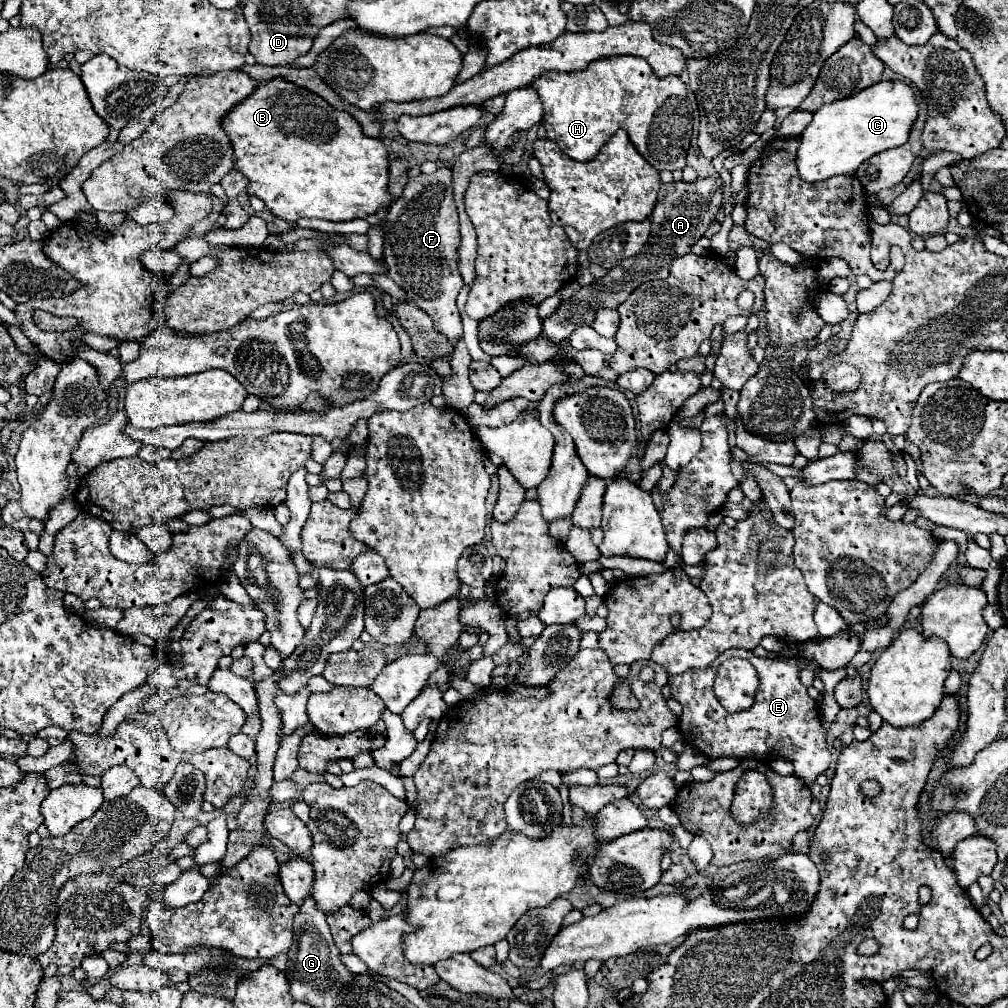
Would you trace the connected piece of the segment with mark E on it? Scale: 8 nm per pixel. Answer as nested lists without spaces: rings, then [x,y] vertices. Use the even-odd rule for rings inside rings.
[[[727,650],[719,654],[713,664],[705,670],[695,668],[679,676],[669,676],[673,688],[673,698],[681,702],[683,714],[679,730],[687,746],[697,748],[709,758],[741,758],[743,754],[757,752],[763,756],[781,756],[795,766],[795,776],[813,784],[819,774],[823,774],[831,764],[831,752],[827,748],[827,730],[821,724],[817,704],[809,698],[807,688],[799,680],[801,666],[791,660],[771,660],[757,658],[749,650]],[[745,658],[749,660],[759,674],[759,690],[755,704],[739,714],[727,712],[713,694],[715,670],[723,660]]]

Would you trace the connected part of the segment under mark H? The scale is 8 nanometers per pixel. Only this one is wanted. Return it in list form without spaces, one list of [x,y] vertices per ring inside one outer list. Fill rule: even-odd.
[[[615,56],[615,60],[597,60],[587,68],[587,72],[547,72],[531,84],[545,106],[543,124],[549,140],[553,140],[569,158],[577,162],[593,160],[601,146],[615,134],[615,130],[623,128],[629,134],[629,140],[637,148],[637,152],[657,170],[683,170],[687,166],[687,150],[691,142],[691,102],[687,98],[687,88],[679,76],[657,78],[651,72],[651,66],[643,58],[635,56]]]

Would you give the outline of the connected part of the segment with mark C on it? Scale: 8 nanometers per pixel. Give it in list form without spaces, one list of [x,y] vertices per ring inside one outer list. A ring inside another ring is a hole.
[[[883,80],[863,92],[819,108],[813,122],[801,134],[797,170],[805,182],[827,180],[837,174],[851,174],[871,156],[903,146],[917,120],[919,108],[913,88],[901,80]]]

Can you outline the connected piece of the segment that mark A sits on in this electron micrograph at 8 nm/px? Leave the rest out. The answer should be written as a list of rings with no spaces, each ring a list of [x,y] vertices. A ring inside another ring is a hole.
[[[719,174],[695,182],[661,184],[657,206],[651,214],[651,222],[657,222],[657,226],[651,226],[649,244],[643,246],[643,250],[637,256],[609,270],[607,276],[599,278],[593,286],[583,286],[579,292],[571,296],[569,302],[561,302],[557,312],[543,322],[545,336],[559,344],[567,340],[567,334],[573,332],[575,326],[591,324],[591,318],[595,318],[595,308],[617,308],[623,300],[627,300],[635,286],[641,286],[643,282],[663,280],[669,274],[669,264],[675,258],[689,254],[691,246],[707,232],[709,224],[715,220],[723,204],[723,192],[725,188]]]

